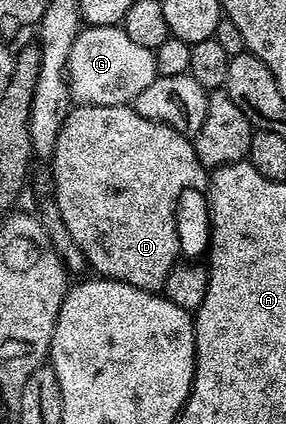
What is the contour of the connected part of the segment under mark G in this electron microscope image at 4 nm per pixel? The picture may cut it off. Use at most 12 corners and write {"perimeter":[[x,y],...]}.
{"perimeter":[[122,25],[80,29],[76,103],[126,106],[157,77],[155,51]]}

